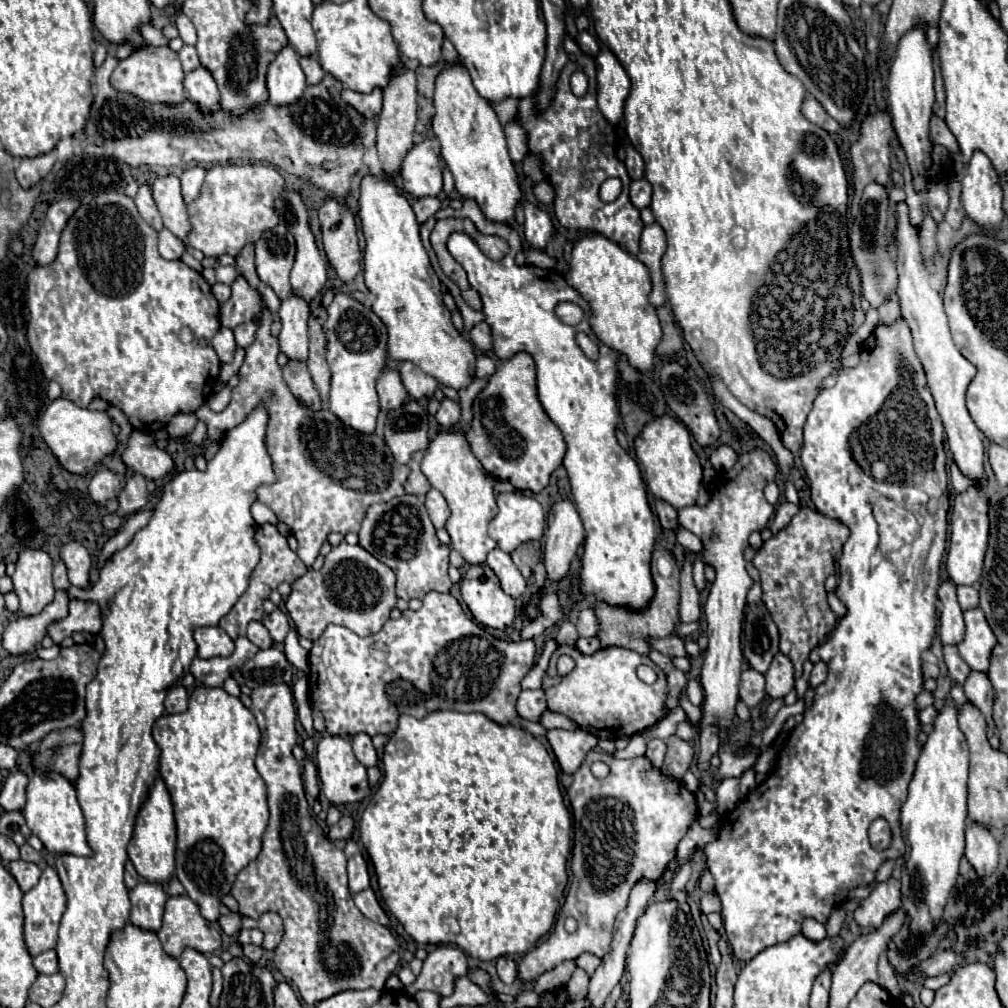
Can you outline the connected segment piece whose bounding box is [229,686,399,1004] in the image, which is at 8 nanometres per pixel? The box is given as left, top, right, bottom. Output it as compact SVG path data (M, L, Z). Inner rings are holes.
M259 686L251 692L251 702L251 710L261 728L261 744L255 766L267 782L267 804L271 818L263 834L259 856L239 872L229 894L237 900L241 916L257 920L263 912L277 912L283 918L283 940L275 948L273 962L277 970L297 986L307 1004L317 1004L319 1000L327 1000L345 990L381 990L399 964L399 944L385 926L369 920L355 908L353 896L347 888L347 858L343 850L325 838L321 826L315 822L315 816L309 810L301 778L303 768L291 754L293 746L297 744L297 708L293 694L287 686Z

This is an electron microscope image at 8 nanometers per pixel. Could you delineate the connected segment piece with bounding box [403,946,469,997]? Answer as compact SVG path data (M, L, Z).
M437 946L429 952L423 962L423 970L417 976L415 984L404 987L403 992L414 997L419 990L431 990L441 996L451 996L455 990L455 980L465 976L467 956L457 946Z

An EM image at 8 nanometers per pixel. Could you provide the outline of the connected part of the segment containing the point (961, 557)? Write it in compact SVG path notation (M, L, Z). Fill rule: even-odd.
M971 486L965 494L957 494L951 510L951 538L947 550L947 572L949 578L959 584L975 584L983 570L983 558L989 538L989 518L987 518L987 498L985 494Z

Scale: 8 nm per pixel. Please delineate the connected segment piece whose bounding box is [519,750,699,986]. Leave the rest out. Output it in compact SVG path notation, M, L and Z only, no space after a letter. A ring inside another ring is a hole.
M591 750L583 762L583 766L573 774L575 780L571 788L567 790L571 808L573 808L573 854L571 854L571 872L575 880L575 898L579 906L563 906L563 912L557 918L557 924L553 932L549 934L547 942L537 944L531 952L527 952L519 960L519 980L527 986L531 986L541 974L553 970L565 960L575 960L583 952L591 952L595 956L605 956L611 946L613 938L613 924L615 916L627 908L627 896L631 888L635 886L635 880L657 880L663 876L667 870L667 864L675 858L677 854L677 844L679 840L687 834L689 826L697 820L699 810L697 810L697 800L695 794L683 788L681 780L675 780L667 774L663 774L659 768L647 760L647 756L637 756L631 760L617 760L607 752L601 750ZM595 760L603 760L611 772L607 778L599 780L591 774L591 764ZM567 916L573 916L579 924L575 934L569 934L563 928L563 920Z

